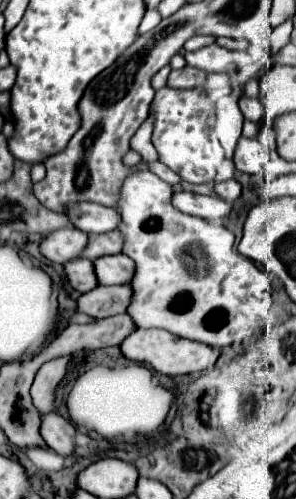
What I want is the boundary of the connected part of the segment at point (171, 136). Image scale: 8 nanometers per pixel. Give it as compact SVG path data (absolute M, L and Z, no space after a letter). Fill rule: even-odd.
M169 86L157 90L151 110L155 112L155 130L153 130L153 146L159 152L159 160L165 162L171 170L175 170L185 182L203 184L211 182L217 174L217 160L213 152L213 142L207 138L207 118L216 124L215 108L217 100L223 98L222 86L216 87L216 96L203 94L201 90L173 90Z

